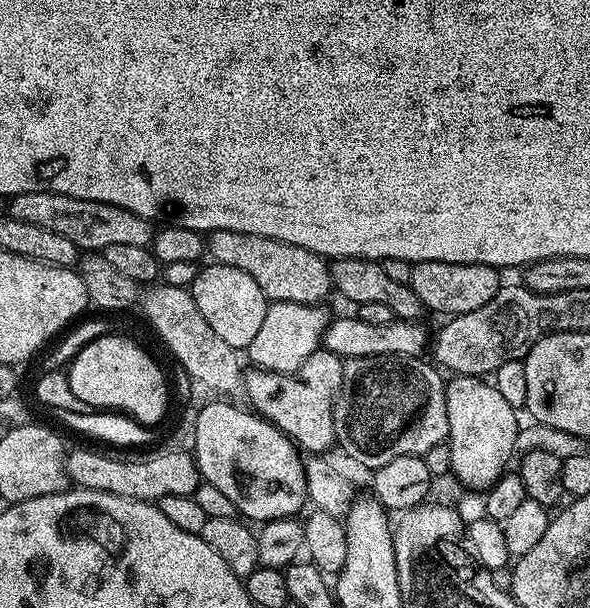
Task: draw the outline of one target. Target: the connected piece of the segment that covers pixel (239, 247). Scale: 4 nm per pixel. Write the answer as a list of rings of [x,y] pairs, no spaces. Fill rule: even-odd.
[[[230,229],[213,231],[207,236],[206,251],[211,262],[231,265],[246,273],[262,289],[269,301],[323,304],[328,294],[333,294],[332,269],[323,255],[310,253],[298,245],[274,241],[258,233],[234,233]]]

